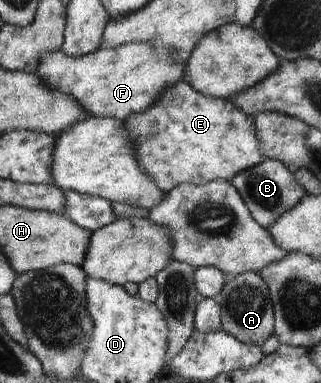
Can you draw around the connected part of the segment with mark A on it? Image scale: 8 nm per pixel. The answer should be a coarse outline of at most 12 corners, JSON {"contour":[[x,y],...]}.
{"contour":[[258,273],[228,277],[212,297],[221,327],[262,346],[274,335],[274,302]]}

